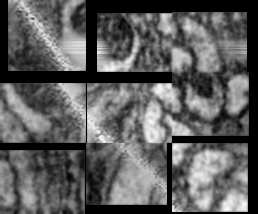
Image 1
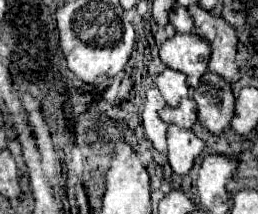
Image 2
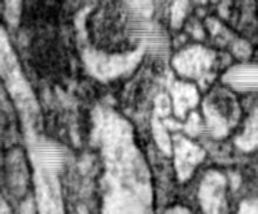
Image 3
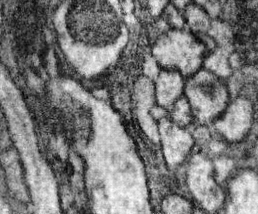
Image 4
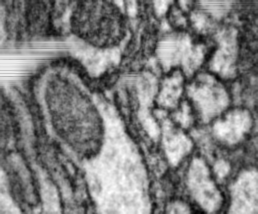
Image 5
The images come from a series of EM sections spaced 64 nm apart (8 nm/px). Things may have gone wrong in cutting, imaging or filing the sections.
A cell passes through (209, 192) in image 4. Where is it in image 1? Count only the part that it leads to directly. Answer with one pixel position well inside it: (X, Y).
(208, 164)

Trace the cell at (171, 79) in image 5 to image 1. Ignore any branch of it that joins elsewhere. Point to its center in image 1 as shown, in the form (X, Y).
(166, 89)

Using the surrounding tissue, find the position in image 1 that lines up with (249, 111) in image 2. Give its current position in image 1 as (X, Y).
(237, 100)

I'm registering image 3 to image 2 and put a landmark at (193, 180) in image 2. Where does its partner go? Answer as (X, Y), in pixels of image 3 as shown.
(197, 191)

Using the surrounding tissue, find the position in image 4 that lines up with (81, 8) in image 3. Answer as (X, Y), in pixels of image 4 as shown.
(59, 6)

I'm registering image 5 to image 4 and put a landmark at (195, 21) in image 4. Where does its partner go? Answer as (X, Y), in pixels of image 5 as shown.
(200, 23)

